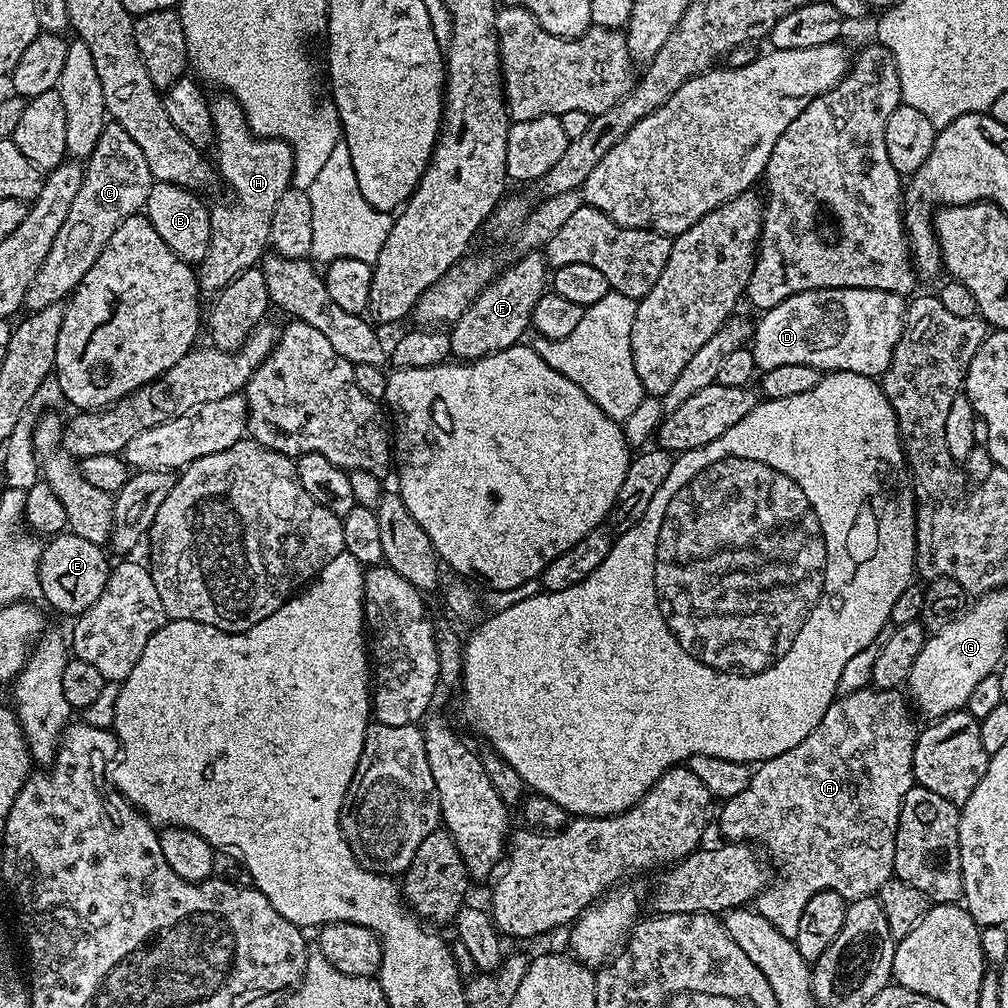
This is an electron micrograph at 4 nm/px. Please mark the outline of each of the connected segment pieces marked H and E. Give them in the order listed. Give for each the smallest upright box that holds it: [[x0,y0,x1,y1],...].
[[198,94,297,294],[40,530,110,618]]

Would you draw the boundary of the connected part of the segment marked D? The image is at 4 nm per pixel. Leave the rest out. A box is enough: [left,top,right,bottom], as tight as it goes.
[750,288,905,377]

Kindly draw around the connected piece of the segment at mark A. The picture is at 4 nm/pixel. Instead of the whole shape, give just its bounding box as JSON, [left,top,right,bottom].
[719,686,918,941]

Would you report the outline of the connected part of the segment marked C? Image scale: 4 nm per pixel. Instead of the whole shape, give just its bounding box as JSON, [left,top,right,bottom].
[24,122,154,313]

